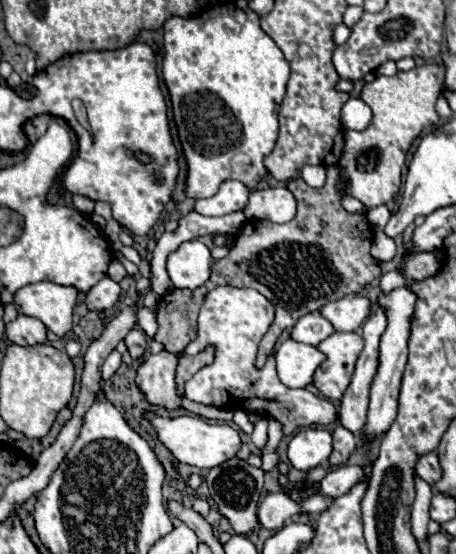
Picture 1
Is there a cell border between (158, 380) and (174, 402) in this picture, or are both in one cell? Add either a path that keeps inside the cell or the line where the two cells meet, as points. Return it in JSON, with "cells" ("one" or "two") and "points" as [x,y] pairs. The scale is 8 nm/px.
{"cells":"one","points":[[162,393]]}

